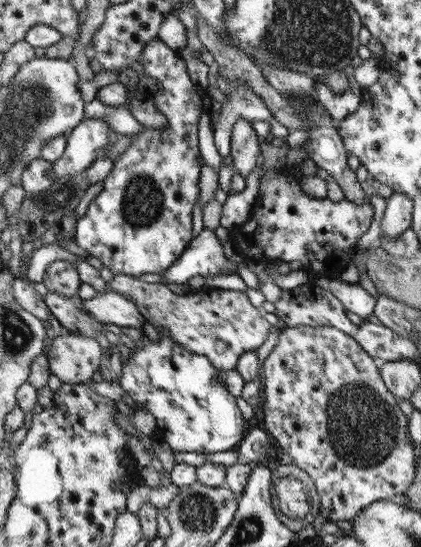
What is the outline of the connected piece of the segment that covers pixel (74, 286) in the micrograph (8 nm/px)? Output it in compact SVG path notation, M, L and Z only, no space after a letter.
M56 260L47 267L42 282L49 291L63 293L76 300L78 286L82 283L75 264L63 260Z

